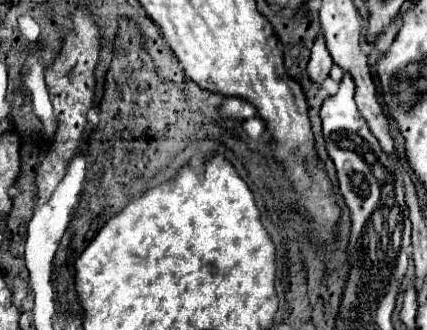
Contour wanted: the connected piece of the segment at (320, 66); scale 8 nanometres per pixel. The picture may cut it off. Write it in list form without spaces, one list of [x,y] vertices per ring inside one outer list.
[[[322,35],[314,41],[314,47],[312,47],[312,55],[310,55],[310,61],[308,61],[308,77],[314,85],[322,85],[324,79],[328,77],[330,73],[330,67],[334,65],[334,61],[330,59],[330,53],[326,51],[326,43],[322,43]]]

